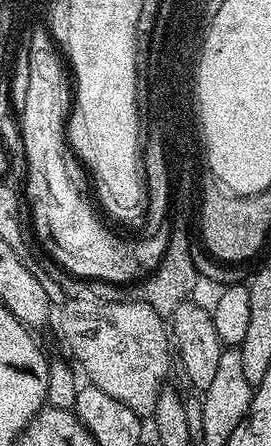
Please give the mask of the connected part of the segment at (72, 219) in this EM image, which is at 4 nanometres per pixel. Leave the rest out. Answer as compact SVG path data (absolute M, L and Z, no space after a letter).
M27 93L26 129L22 133L24 156L28 164L25 204L26 207L27 204L31 207L31 216L35 219L35 232L39 235L40 242L47 244L46 251L50 253L54 261L74 276L117 285L130 285L154 271L162 260L161 246L153 248L157 252L129 252L127 248L117 248L119 258L117 258L117 264L113 264L115 258L111 258L111 239L116 233L107 229L95 217L96 209L93 206L85 206L88 197L75 185L75 180L71 177L71 168L67 165L69 128L33 128L33 112L29 112L29 93Z

